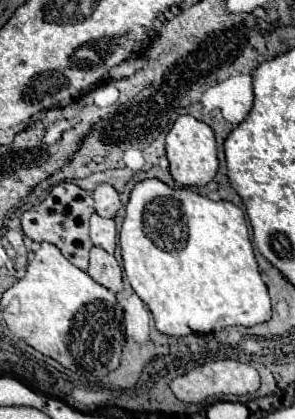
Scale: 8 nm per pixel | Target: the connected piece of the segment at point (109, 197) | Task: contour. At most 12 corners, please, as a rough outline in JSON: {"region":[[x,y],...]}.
{"region":[[111,184],[93,190],[95,212],[113,218],[121,208],[119,192]]}

